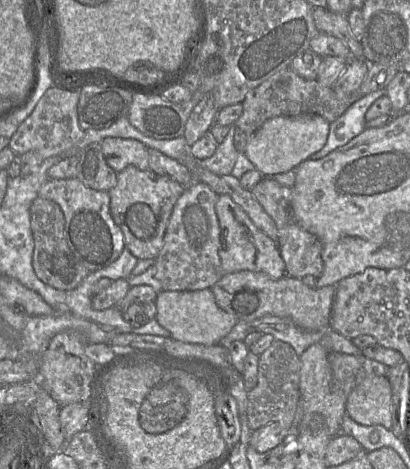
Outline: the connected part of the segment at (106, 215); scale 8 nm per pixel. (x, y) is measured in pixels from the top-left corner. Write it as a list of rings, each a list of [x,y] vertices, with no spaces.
[[[77,177],[71,179],[48,179],[39,190],[39,196],[52,200],[62,209],[65,216],[66,240],[76,259],[89,271],[94,272],[109,266],[125,249],[122,230],[114,222],[110,211],[110,194],[84,185]]]

